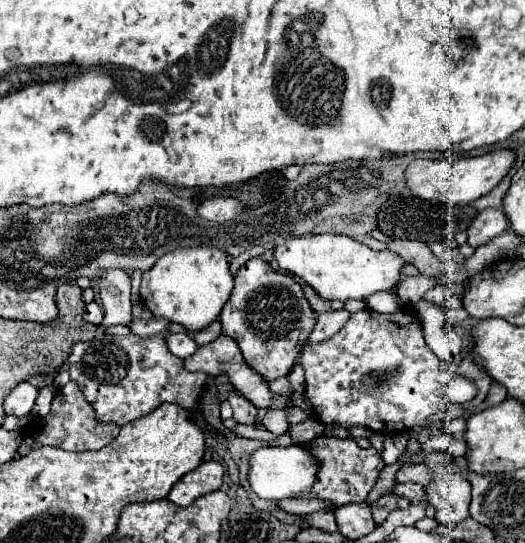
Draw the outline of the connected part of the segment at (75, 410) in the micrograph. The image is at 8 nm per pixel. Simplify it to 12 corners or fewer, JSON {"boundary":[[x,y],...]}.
{"boundary":[[76,382],[62,386],[46,418],[24,428],[30,448],[100,450],[120,432],[102,424]]}

